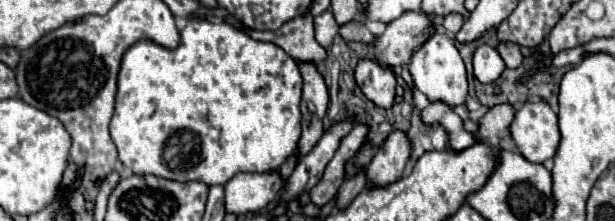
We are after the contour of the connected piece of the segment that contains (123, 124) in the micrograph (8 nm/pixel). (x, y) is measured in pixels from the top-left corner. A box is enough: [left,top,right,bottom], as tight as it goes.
[111,18,301,186]

